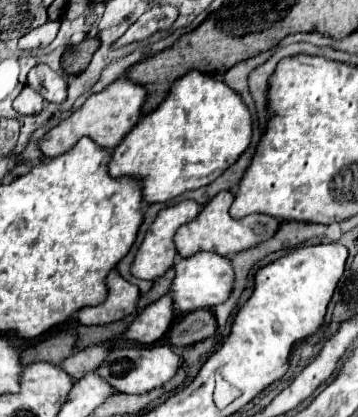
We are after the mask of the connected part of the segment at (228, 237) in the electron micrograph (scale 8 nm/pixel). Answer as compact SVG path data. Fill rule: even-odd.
M221 191L203 207L203 211L193 221L185 223L185 227L179 227L179 231L175 233L175 239L173 239L179 257L191 257L199 251L213 251L217 255L231 257L243 249L259 245L259 243L271 239L271 235L275 235L279 221L275 221L269 215L249 215L245 219L235 221L229 215L231 203L233 203L233 195L229 191Z

